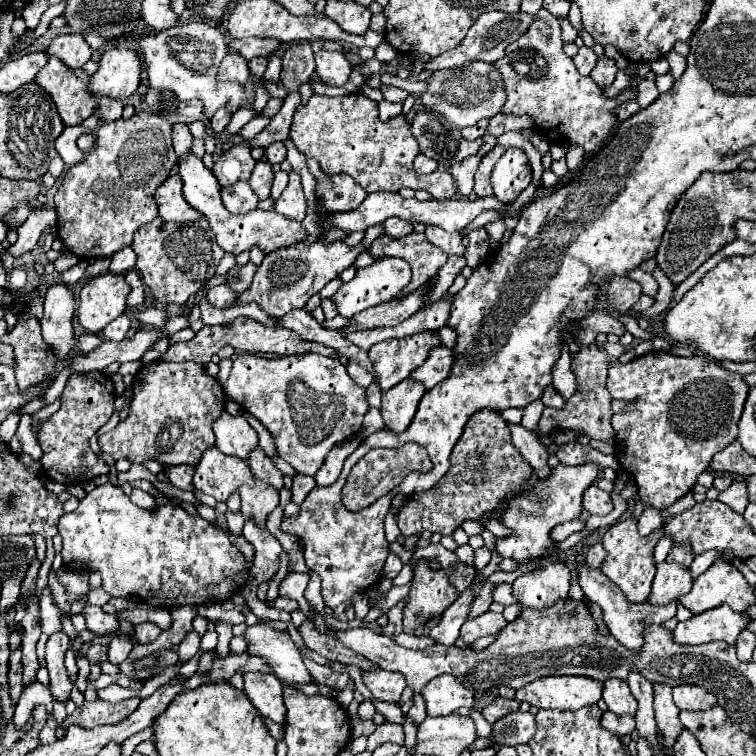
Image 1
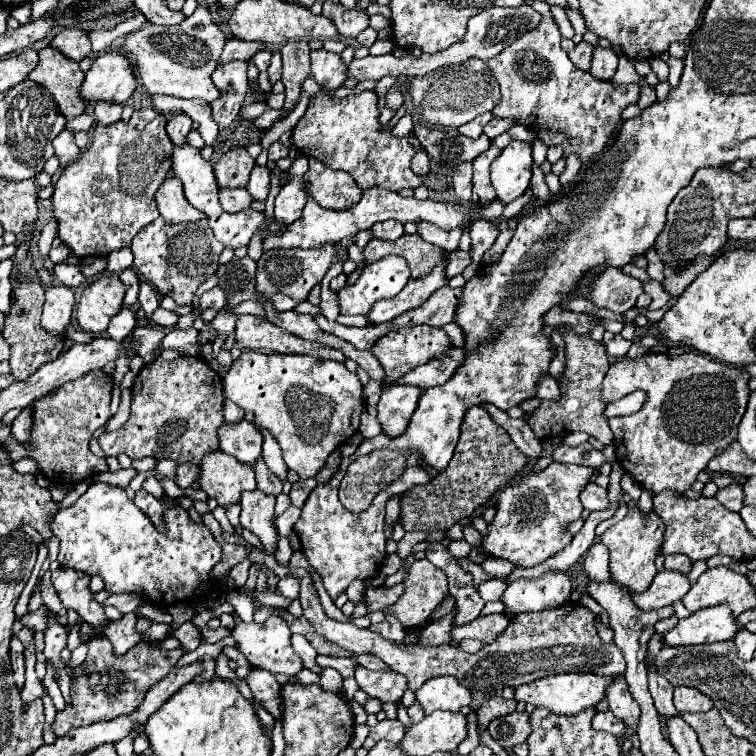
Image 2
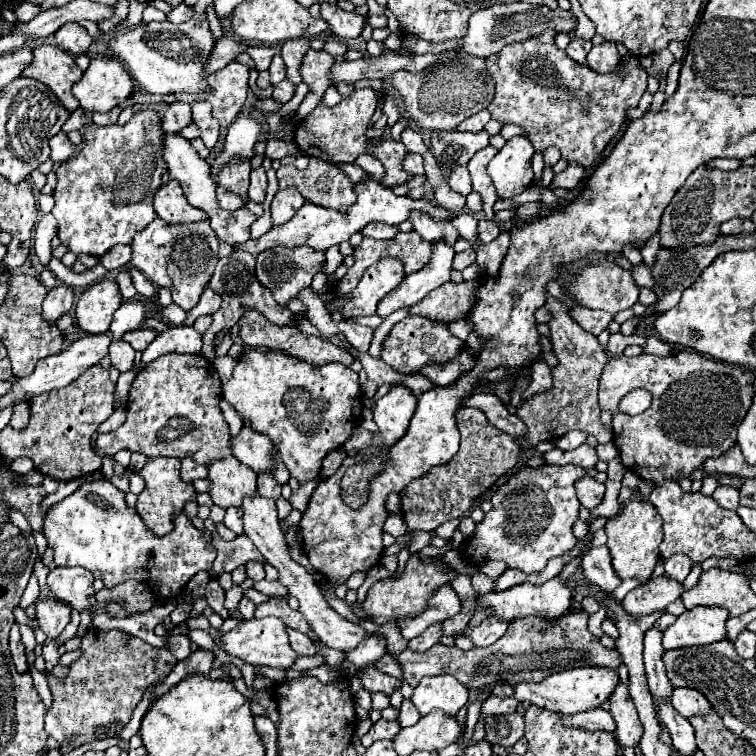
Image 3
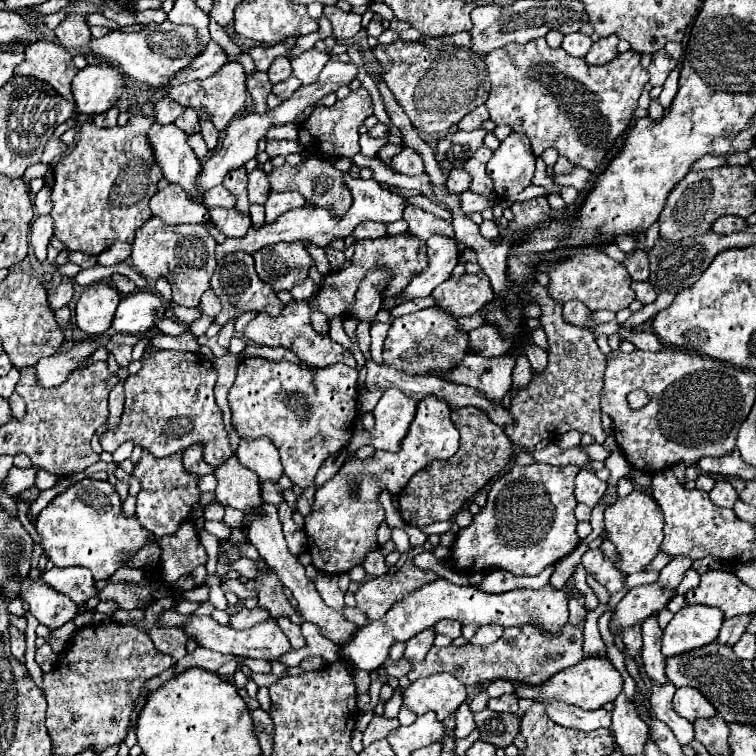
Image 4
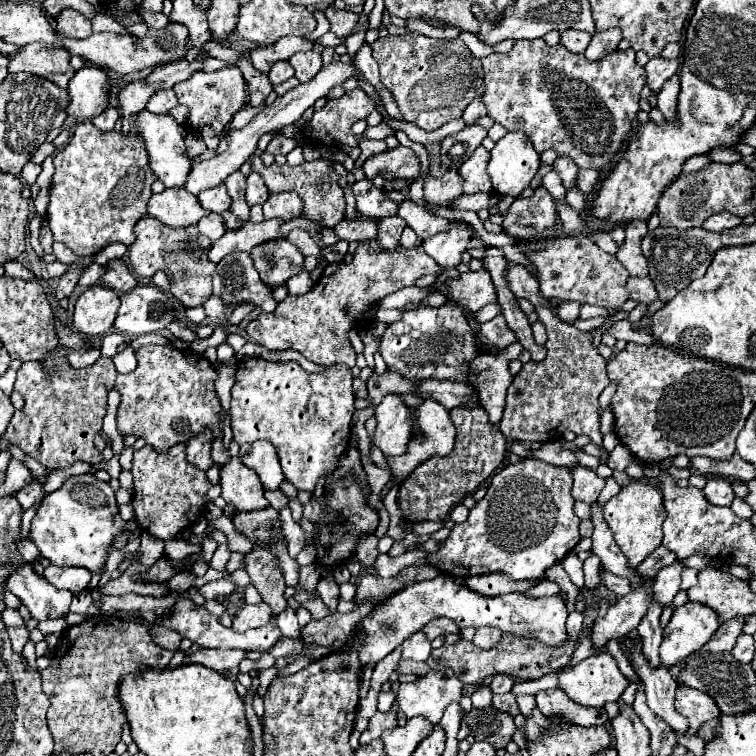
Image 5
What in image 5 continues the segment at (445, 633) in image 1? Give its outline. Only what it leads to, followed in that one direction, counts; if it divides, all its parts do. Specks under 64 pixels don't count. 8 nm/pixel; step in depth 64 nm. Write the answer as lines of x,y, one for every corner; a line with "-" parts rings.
416,632
416,636
408,636
408,640
404,640
400,644
402,648
402,658
404,660
416,660
416,662
424,662
428,660
432,648
430,642
426,640
424,632

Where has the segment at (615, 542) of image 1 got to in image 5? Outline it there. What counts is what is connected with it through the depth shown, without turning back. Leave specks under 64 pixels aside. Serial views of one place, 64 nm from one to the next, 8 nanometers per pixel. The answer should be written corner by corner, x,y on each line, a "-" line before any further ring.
630,480
630,484
622,486
622,490
612,496
604,506
604,518
614,534
616,544
622,548
622,552
628,556
628,562
632,568
644,560
654,548
662,542
662,520
664,520
664,500
658,484
650,484
646,480

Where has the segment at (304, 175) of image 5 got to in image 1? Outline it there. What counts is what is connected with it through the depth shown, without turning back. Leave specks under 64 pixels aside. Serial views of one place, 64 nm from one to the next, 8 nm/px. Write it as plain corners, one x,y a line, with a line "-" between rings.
308,158
306,164
316,178
316,194
320,196
322,206
330,212
350,212
366,198
362,186
348,174
326,174
314,158

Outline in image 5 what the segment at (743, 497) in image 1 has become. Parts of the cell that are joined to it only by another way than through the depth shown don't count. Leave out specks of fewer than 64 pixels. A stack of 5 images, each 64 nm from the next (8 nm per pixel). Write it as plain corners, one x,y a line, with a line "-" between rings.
710,478
708,484
704,486
704,496
710,504
716,504
716,506
730,506
730,502
734,500
732,486
724,478

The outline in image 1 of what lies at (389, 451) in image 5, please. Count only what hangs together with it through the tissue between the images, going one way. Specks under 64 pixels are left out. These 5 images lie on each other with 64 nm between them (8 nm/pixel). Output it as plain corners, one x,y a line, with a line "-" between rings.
402,380
400,384
384,392
380,412
386,422
386,430
396,432
396,434
404,432
410,426
424,392
426,388
412,380

